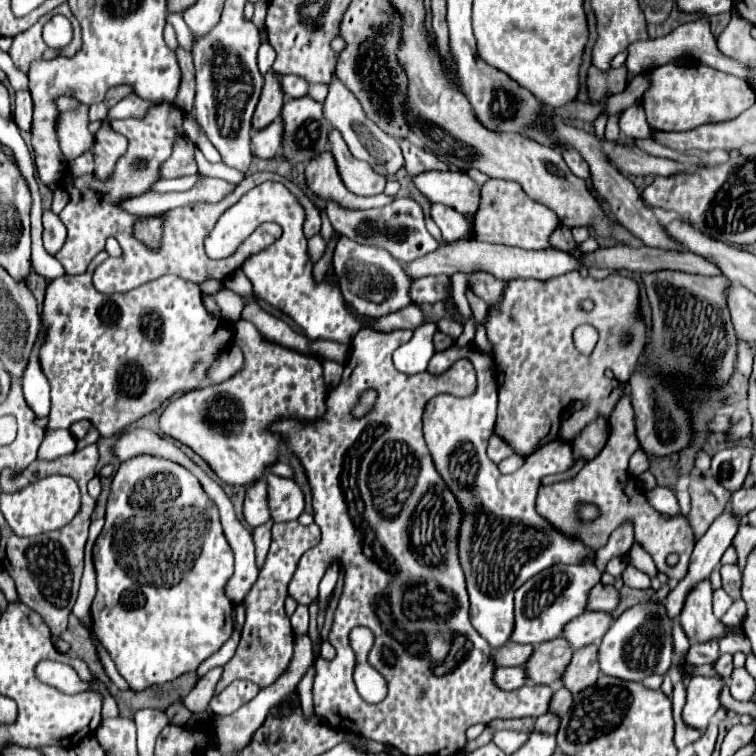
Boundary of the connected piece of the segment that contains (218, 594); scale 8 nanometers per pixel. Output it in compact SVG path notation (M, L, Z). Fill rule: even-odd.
M137 455L137 457L131 457L129 461L125 461L111 481L105 527L95 543L93 559L95 559L95 571L97 571L97 595L91 605L91 609L93 609L93 639L109 653L117 671L125 677L125 681L129 683L131 689L141 691L151 685L169 683L185 673L195 671L205 659L209 659L213 653L217 653L221 649L221 645L231 637L231 633L235 629L235 617L233 617L235 605L225 595L225 585L233 575L233 551L223 535L223 529L219 523L219 511L217 511L215 503L211 503L211 499L207 499L207 493L203 491L203 487L199 487L199 481L195 479L195 475L191 475L185 467L181 467L173 461L161 459L161 457L151 457L151 455ZM129 547L147 547L149 551L127 551Z

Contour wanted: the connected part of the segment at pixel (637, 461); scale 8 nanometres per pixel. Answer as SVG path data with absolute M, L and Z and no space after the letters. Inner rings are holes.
M637 449L629 461L629 469L633 475L641 475L649 469L649 453L645 455L641 449Z

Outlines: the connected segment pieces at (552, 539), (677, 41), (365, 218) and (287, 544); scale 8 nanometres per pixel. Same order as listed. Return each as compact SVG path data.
M475 347L463 355L477 371L477 391L471 397L435 395L423 413L423 433L433 463L449 491L463 509L459 527L459 561L471 599L471 623L493 647L501 647L513 629L513 593L533 575L553 563L593 563L595 553L577 539L561 535L535 511L535 495L545 475L565 473L573 465L571 447L565 441L549 443L529 455L525 465L501 479L501 471L487 457L487 439L495 427L497 383L495 363Z
M699 19L699 21L693 21L693 23L685 23L681 25L679 29L675 29L673 33L665 35L665 37L657 37L657 39L647 39L647 41L637 41L633 45L627 47L627 67L629 67L629 73L641 73L643 69L649 69L649 67L655 67L655 65L663 65L663 63L669 63L671 59L677 59L681 55L685 55L685 51L691 51L695 55L695 59L699 63L705 63L705 65L711 65L719 71L725 71L725 73L731 73L743 81L751 81L753 79L753 73L749 71L747 65L743 63L737 63L735 59L729 59L727 55L723 55L717 47L715 47L715 39L709 31L709 21L707 19Z
M405 197L405 199L393 199L389 205L381 209L365 209L365 211L347 211L343 207L335 207L335 203L327 205L327 217L337 233L343 237L349 237L361 245L375 245L391 253L399 263L407 263L411 259L417 259L421 255L427 255L439 247L439 241L435 241L429 231L425 229L425 215L421 207Z
M297 521L273 523L273 541L271 541L267 561L263 569L259 571L259 579L255 581L251 591L241 601L247 611L247 621L241 633L237 653L225 665L223 677L219 679L215 687L215 695L219 695L235 679L249 679L263 689L263 687L273 685L287 671L291 657L293 657L293 645L295 645L295 633L285 613L287 585L297 569L299 557L307 549L319 545L319 541L321 541L321 529L317 527L317 523L311 523L307 527Z

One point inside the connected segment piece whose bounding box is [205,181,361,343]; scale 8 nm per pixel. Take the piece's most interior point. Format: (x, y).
(281, 275)

